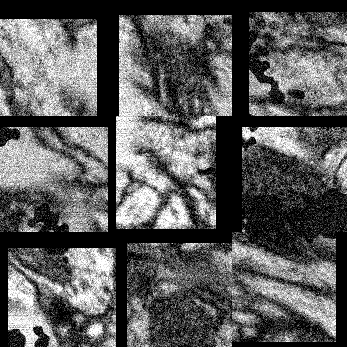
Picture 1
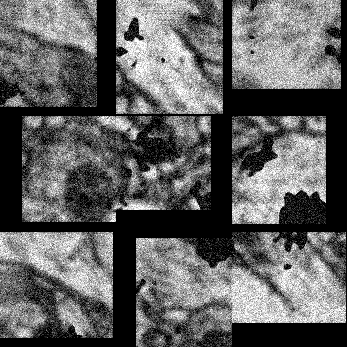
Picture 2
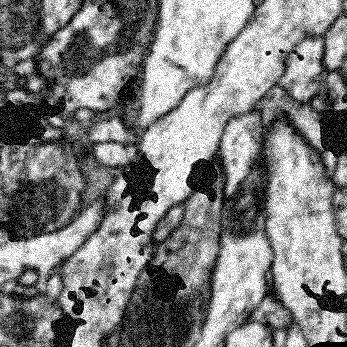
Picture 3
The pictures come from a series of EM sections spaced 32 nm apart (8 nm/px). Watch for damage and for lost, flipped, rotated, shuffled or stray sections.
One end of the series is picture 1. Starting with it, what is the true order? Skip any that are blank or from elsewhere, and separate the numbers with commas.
1, 3, 2

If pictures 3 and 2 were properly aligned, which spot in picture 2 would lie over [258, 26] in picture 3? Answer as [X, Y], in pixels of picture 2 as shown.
[266, 263]

